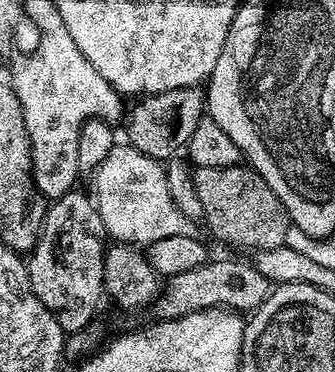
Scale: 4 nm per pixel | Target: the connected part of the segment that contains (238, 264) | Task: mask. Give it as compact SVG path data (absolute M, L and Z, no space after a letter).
M213 257L209 262L199 265L199 269L168 276L163 294L155 303L158 311L156 314L163 319L178 319L187 313L212 307L228 307L238 313L252 313L269 296L270 290L269 279L263 277L263 273L259 273L259 269L252 262Z

